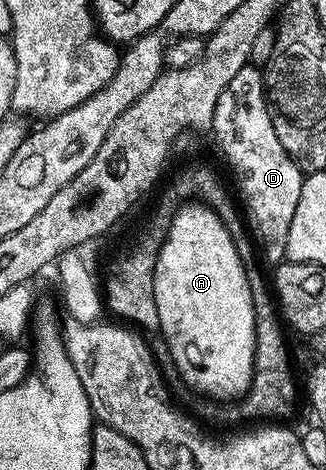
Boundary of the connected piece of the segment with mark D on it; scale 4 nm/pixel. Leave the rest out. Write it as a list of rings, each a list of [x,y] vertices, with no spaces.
[[[249,65],[238,69],[230,85],[222,89],[218,105],[214,105],[211,134],[214,139],[216,135],[221,153],[228,158],[228,163],[236,174],[236,183],[244,194],[243,206],[247,218],[262,248],[263,262],[268,265],[281,262],[288,249],[290,221],[294,221],[294,209],[298,209],[298,197],[302,197],[306,175],[301,171],[300,164],[292,160],[286,149],[282,149],[282,141],[278,141],[278,133],[274,133],[264,90],[264,76],[259,66]]]

